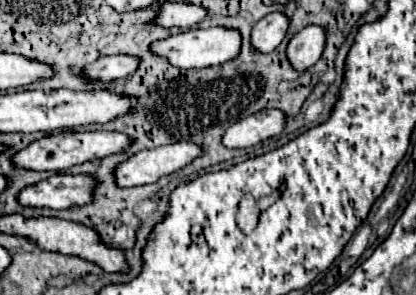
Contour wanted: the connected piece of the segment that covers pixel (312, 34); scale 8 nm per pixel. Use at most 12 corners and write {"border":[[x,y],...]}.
{"border":[[306,26],[288,42],[298,72],[320,60],[326,44],[320,26]]}

